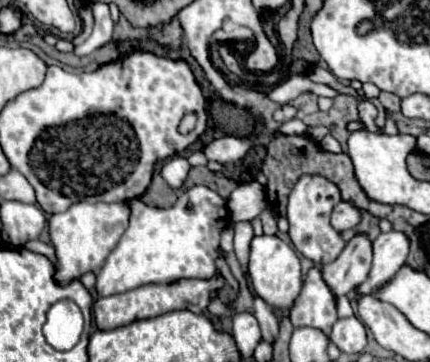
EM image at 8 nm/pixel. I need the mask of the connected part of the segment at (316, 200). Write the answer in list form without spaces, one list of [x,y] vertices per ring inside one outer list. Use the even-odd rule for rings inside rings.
[[[304,174],[300,176],[300,180],[294,184],[290,198],[288,198],[288,222],[290,222],[290,238],[292,244],[298,252],[302,252],[306,258],[310,258],[314,264],[328,264],[332,262],[344,248],[344,240],[342,236],[328,224],[328,216],[332,212],[332,208],[342,200],[340,196],[340,188],[330,182],[324,176],[318,174]]]

